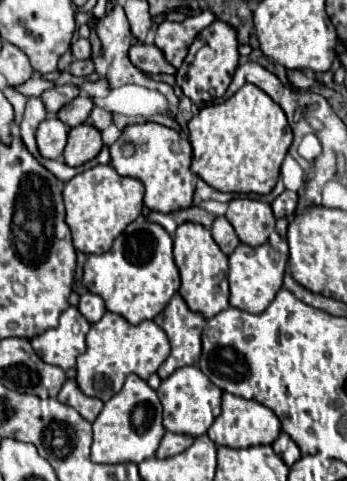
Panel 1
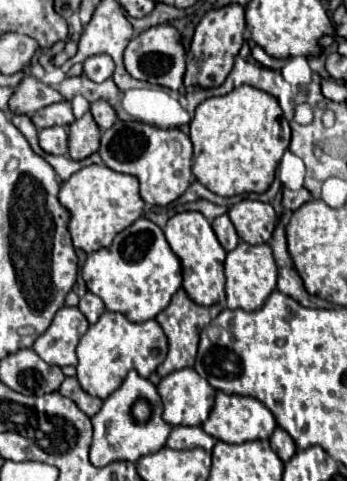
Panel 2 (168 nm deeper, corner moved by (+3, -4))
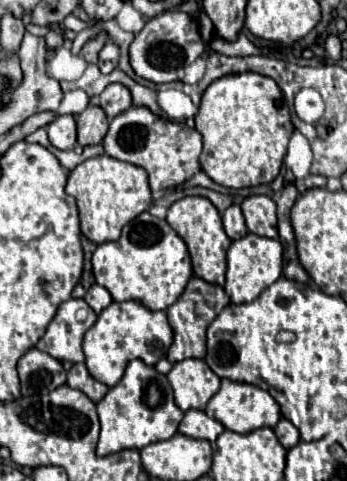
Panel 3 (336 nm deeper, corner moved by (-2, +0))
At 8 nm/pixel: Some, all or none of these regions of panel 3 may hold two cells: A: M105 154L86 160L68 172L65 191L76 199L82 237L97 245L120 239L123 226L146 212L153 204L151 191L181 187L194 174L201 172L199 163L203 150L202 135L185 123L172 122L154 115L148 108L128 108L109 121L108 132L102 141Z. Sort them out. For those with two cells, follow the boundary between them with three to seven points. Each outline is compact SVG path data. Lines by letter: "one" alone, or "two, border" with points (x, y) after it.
A: two, border (105, 154), (141, 167), (147, 173), (147, 182), (151, 190)

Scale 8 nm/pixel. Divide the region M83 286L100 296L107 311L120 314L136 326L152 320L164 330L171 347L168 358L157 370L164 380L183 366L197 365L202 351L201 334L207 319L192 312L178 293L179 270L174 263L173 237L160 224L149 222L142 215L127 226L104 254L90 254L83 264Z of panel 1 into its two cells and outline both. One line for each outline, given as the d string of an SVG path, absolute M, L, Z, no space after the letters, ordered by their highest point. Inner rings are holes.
M138 215L138 219L118 235L108 252L88 255L83 264L83 286L102 298L107 311L120 314L133 326L144 320L154 321L181 286L174 263L173 237L160 224Z
M174 294L164 310L154 318L154 323L164 330L171 347L168 358L157 370L164 380L183 366L197 365L202 351L201 334L207 319L192 312L180 296Z

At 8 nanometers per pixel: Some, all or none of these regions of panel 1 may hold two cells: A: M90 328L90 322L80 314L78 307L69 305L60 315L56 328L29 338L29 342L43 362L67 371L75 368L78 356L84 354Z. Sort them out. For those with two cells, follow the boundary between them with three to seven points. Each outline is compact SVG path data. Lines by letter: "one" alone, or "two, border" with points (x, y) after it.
A: one

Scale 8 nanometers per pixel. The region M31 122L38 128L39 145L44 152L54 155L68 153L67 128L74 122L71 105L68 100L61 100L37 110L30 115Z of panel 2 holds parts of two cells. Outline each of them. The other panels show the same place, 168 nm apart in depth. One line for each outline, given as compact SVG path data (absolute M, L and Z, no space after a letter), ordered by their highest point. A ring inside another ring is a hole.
M61 100L55 104L50 104L37 110L34 114L30 115L31 122L42 130L51 126L62 126L68 128L76 118L73 117L71 105L68 100Z
M51 126L38 130L39 145L44 152L54 155L68 153L68 131L66 127Z

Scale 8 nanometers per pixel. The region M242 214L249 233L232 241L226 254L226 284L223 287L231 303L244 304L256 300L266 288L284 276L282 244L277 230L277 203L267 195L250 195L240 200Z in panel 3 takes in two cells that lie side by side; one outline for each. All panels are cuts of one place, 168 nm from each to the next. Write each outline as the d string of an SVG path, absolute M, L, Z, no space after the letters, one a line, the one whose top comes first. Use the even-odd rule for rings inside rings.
M250 195L240 200L242 214L249 233L279 239L277 230L277 203L267 195Z
M248 233L232 241L226 254L226 284L223 287L231 303L244 304L256 300L266 288L284 276L282 265L283 249L279 239L266 238Z

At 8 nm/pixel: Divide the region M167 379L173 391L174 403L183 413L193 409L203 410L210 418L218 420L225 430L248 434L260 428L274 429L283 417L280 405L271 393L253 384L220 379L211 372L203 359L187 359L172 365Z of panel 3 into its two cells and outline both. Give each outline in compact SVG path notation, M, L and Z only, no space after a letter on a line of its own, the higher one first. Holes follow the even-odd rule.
M199 358L172 365L167 379L173 391L174 403L183 413L193 409L205 411L221 383L221 379Z
M221 379L220 389L205 408L206 414L214 420L218 420L225 430L238 434L248 434L260 428L275 428L282 418L280 405L276 403L271 393L253 384L245 382L233 382L233 380Z

